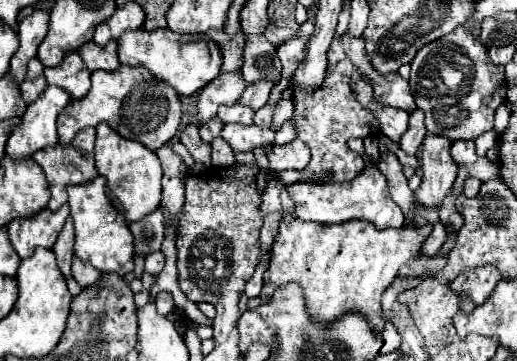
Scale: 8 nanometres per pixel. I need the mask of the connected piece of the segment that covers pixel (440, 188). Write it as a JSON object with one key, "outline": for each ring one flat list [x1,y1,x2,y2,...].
{"outline":[[429,133,425,135,421,153,423,183,415,191,415,199,427,209,439,209,445,197,453,191,457,165,449,161,449,149,451,145,445,141,445,137,429,137]]}

